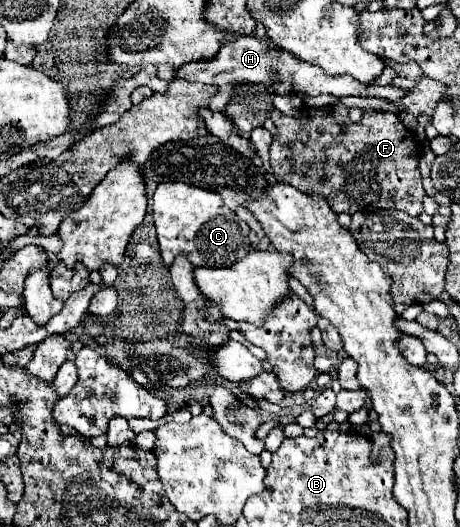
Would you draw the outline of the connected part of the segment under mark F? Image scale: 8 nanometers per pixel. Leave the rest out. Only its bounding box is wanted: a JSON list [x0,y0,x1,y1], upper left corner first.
[270,103,422,217]

